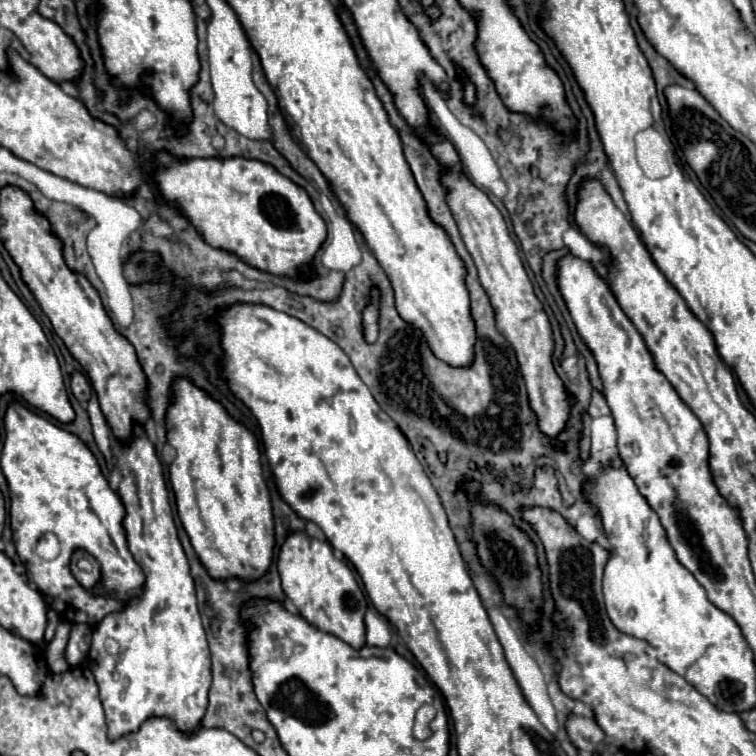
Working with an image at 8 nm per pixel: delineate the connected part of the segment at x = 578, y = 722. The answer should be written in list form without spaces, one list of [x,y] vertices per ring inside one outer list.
[[[569,715],[565,729],[567,729],[571,743],[585,751],[595,751],[597,743],[601,743],[601,739],[603,739],[603,731],[599,729],[599,725],[587,717]]]

